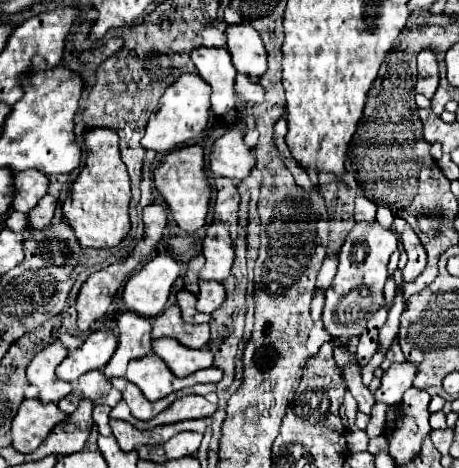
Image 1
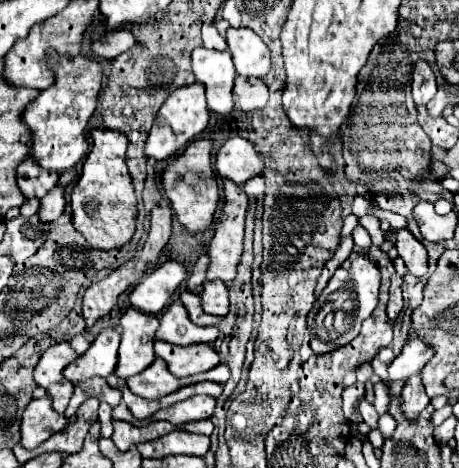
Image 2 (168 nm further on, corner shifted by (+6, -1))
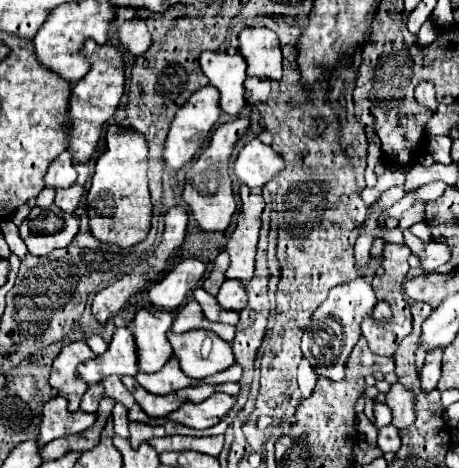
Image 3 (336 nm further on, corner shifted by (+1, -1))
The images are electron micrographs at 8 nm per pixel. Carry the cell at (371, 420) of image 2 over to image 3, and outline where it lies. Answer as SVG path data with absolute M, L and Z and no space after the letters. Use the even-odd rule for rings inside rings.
M393 424L381 426L381 428L379 428L379 448L381 448L383 452L397 452L399 446L401 446L399 430L397 430Z

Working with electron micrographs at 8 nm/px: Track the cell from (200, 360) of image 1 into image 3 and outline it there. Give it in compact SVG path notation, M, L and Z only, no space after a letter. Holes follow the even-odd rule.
M193 330L185 334L169 332L167 340L181 370L195 380L221 372L235 362L231 346L209 330Z

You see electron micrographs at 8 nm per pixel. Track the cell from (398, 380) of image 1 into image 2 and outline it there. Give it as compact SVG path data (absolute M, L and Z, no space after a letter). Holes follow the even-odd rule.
M412 336L406 346L402 348L400 356L394 358L394 362L388 366L388 374L390 380L398 380L398 378L410 378L414 374L420 374L424 364L434 356L432 346L428 346L424 340Z

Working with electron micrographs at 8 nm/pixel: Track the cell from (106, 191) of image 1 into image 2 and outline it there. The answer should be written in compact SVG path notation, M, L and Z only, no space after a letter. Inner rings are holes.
M94 128L92 140L94 142L86 156L82 176L72 190L72 222L92 248L114 250L128 244L136 232L136 194L130 172L126 168L128 138L116 130Z

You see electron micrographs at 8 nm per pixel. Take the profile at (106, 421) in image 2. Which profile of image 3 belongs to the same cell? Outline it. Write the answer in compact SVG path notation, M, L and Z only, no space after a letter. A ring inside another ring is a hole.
M115 404L111 418L113 418L113 430L115 430L115 434L121 436L121 438L129 438L129 430L127 430L127 424L129 424L129 420L127 420L127 408L123 404Z

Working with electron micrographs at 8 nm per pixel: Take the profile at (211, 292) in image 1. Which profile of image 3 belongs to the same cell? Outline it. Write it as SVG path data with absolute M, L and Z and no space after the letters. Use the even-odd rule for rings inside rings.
M225 280L217 292L217 302L225 310L235 310L239 312L247 304L247 294L245 286L237 280Z

